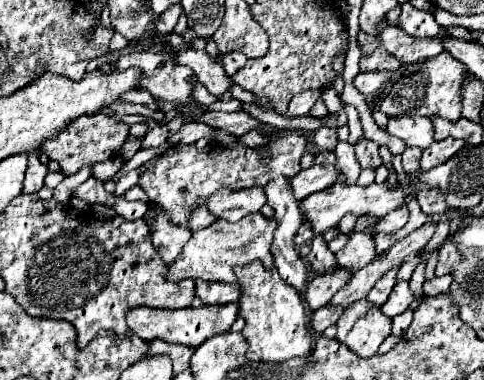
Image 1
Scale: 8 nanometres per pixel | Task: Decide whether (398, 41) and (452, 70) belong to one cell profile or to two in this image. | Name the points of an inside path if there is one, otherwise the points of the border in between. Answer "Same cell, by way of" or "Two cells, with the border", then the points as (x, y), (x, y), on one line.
Two cells, with the border (404, 64), (423, 62), (427, 59), (431, 59), (431, 57), (436, 57), (437, 55), (444, 53), (446, 50)

